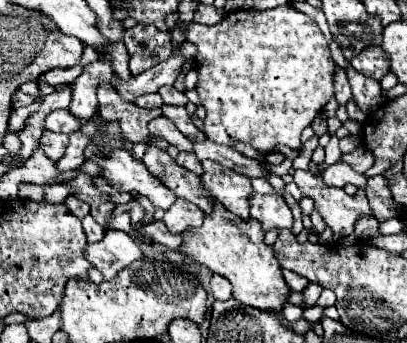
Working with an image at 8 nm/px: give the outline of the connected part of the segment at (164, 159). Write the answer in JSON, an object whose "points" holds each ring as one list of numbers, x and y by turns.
{"points":[[150,145,142,161,154,177,160,177,162,183,176,193,176,197,198,205,202,211,210,211,214,199,210,199,210,195,198,187,198,175,180,167,164,149]]}

